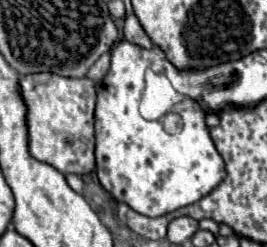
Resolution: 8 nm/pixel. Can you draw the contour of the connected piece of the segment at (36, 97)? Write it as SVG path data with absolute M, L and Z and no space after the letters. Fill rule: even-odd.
M32 73L20 77L18 91L26 103L30 155L56 167L64 175L90 173L94 169L94 81L86 77L68 79L52 73Z

